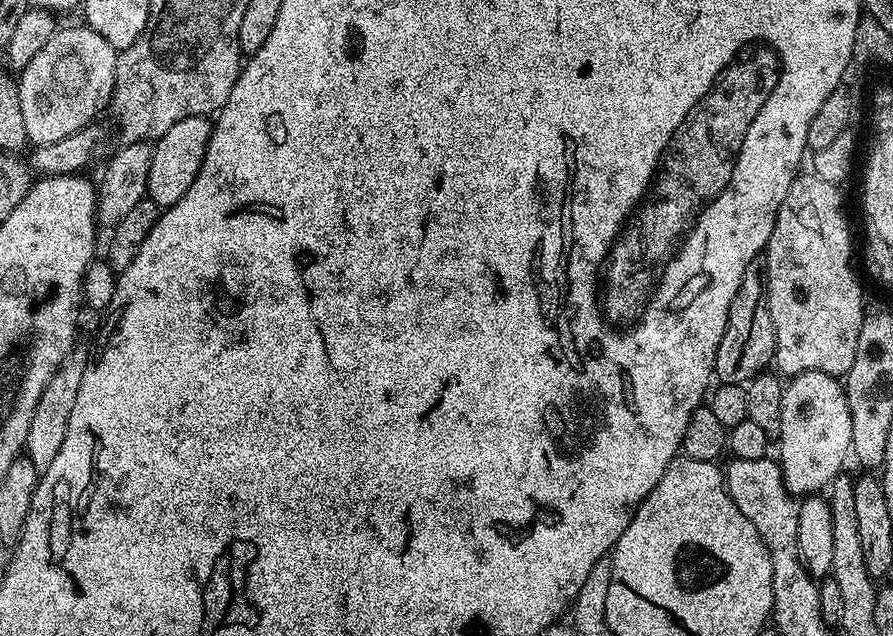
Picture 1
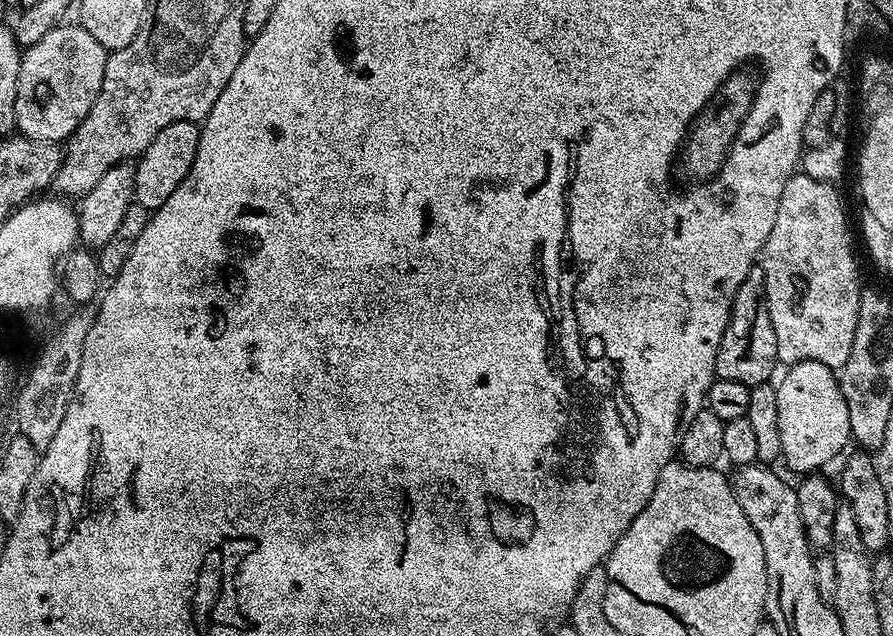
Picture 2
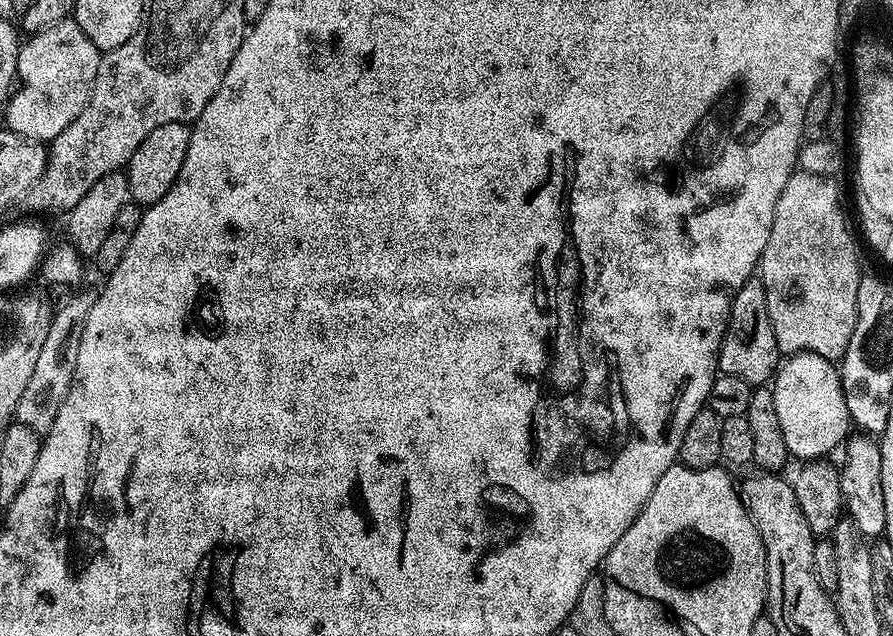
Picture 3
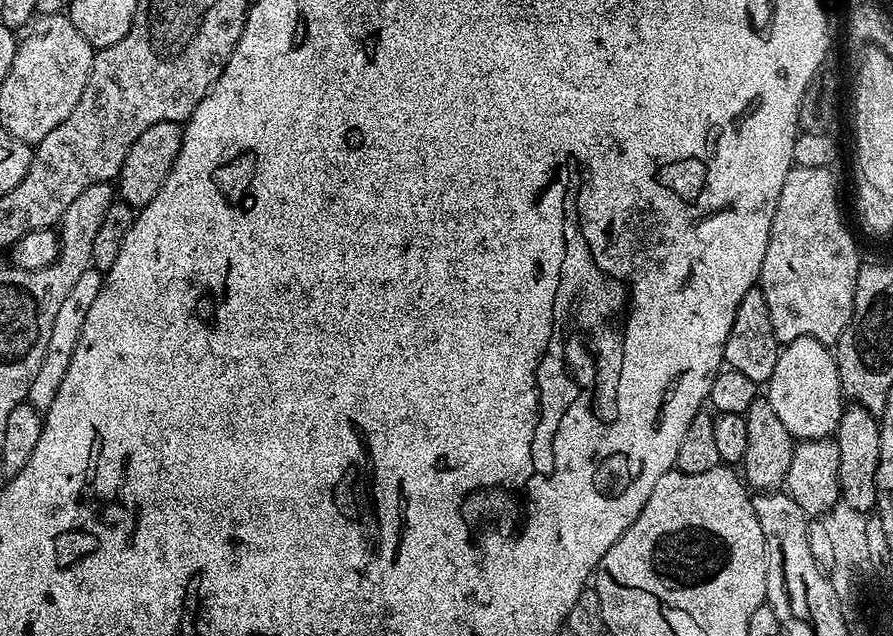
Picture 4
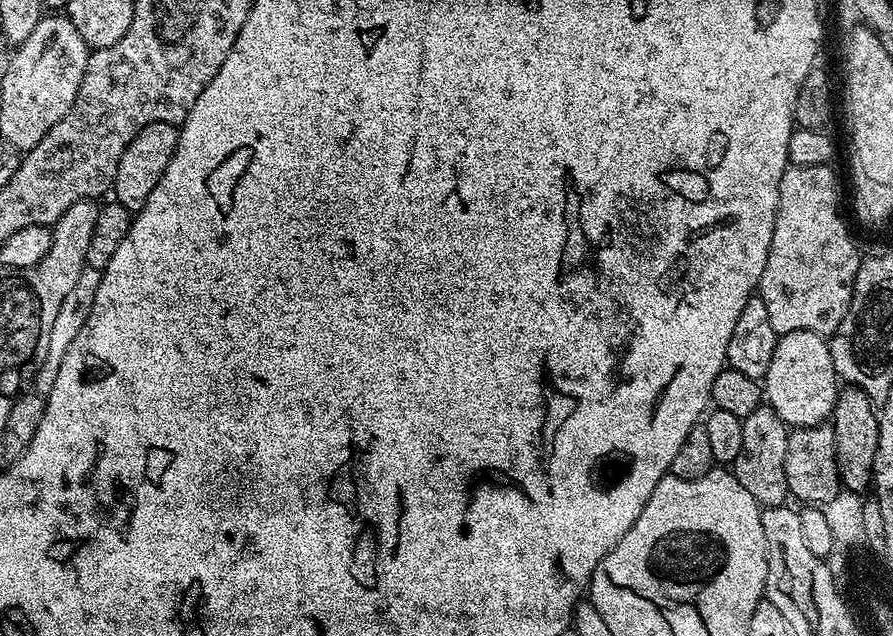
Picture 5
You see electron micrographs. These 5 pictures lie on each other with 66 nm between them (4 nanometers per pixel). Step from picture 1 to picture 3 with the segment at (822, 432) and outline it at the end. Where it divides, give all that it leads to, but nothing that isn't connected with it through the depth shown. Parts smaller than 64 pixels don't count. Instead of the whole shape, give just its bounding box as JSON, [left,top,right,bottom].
[770,352,850,462]

